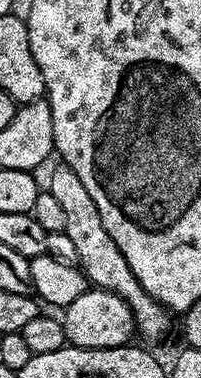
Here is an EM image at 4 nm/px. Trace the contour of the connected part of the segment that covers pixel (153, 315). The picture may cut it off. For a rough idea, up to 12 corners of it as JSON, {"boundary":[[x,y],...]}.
{"boundary":[[56,165],[49,191],[92,286],[121,295],[147,337],[172,314],[147,294],[113,243],[85,183]]}

